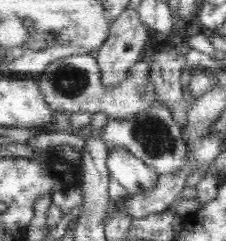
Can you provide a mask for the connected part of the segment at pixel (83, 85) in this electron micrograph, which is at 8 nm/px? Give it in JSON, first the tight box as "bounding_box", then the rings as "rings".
{"bounding_box":[37,53,166,118],"rings":[[[89,53],[64,57],[64,59],[52,61],[52,63],[49,63],[49,65],[39,73],[40,77],[38,77],[37,80],[38,87],[40,88],[40,93],[43,95],[44,101],[56,112],[67,111],[71,114],[76,112],[90,112],[92,114],[95,112],[106,112],[110,118],[129,118],[130,116],[142,113],[152,104],[160,104],[160,106],[166,108],[165,105],[161,103],[154,84],[148,83],[148,77],[150,77],[150,67],[148,63],[143,61],[137,62],[122,85],[116,85],[114,88],[108,88],[102,85],[99,71],[100,68],[98,68],[97,60],[90,56]]]}

